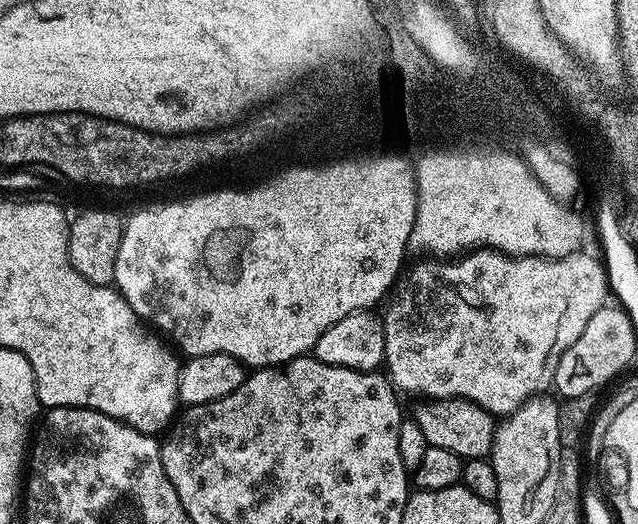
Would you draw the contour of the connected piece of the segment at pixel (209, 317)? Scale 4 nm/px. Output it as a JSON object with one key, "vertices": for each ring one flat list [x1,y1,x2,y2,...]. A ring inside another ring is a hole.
{"vertices":[[389,154,384,158,383,164,375,164,372,168,359,168,359,172,355,172,355,168,339,168,335,176,315,176,315,172,291,172,291,176,283,176,283,180,271,184,271,188,263,188,260,192,247,192,247,196,234,196,231,192,224,196,208,196,203,190,188,200,175,200,172,204,161,205,160,208,143,208,131,217,128,215,123,225,121,246,117,250,114,287,125,298,125,302,133,306,139,319,154,325,184,357,220,352,237,358,244,366,258,370,287,364,298,356,306,356,314,349,317,338,321,338,323,331,333,326,333,322,341,322,341,318,354,312,374,309,374,304,391,287,396,287,404,271,403,259,409,256,411,231,417,214,417,194,412,165,407,165,401,157,399,154]]}

